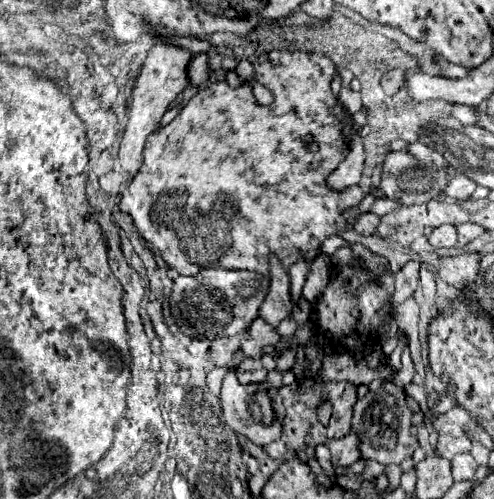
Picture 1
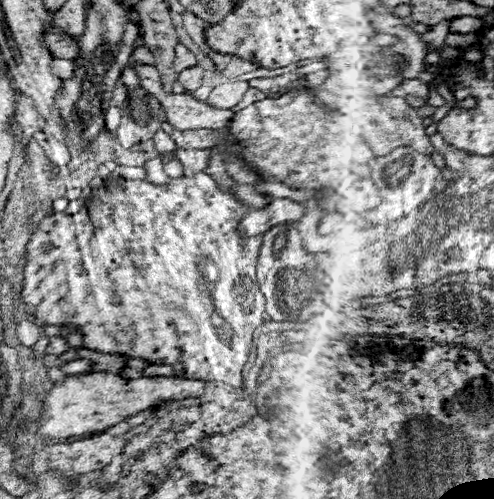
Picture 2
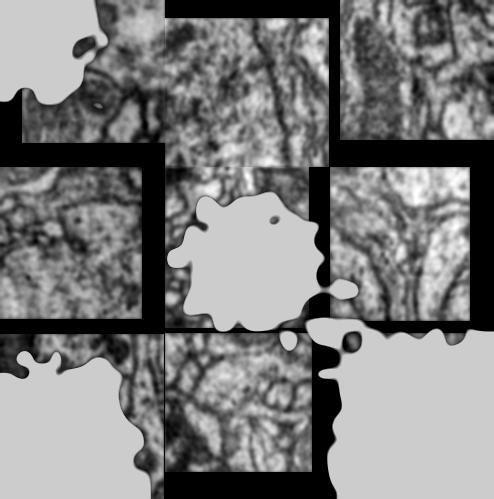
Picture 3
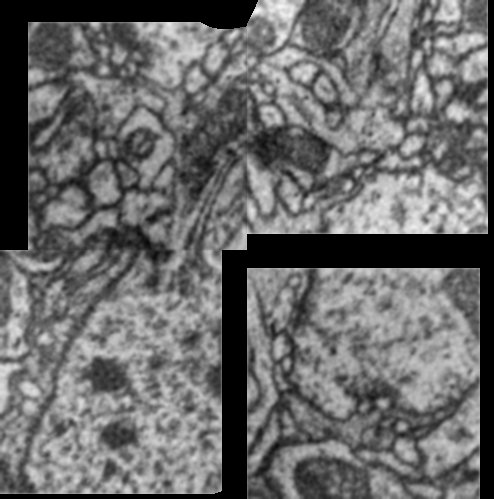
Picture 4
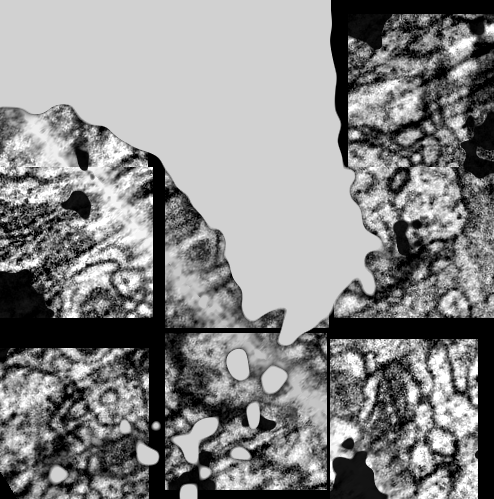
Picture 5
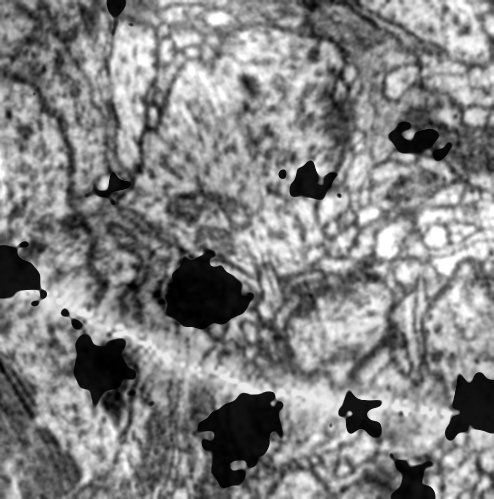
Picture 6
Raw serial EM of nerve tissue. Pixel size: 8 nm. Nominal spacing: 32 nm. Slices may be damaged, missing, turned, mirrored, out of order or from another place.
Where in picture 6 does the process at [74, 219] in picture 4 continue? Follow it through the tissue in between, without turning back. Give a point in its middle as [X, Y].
[272, 290]

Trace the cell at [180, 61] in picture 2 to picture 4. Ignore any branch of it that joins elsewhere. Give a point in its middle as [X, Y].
[306, 71]

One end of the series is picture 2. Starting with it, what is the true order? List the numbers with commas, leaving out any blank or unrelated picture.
2, 6, 5, 1, 3, 4

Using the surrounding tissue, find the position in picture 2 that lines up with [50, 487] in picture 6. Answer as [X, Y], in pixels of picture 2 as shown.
[493, 395]

